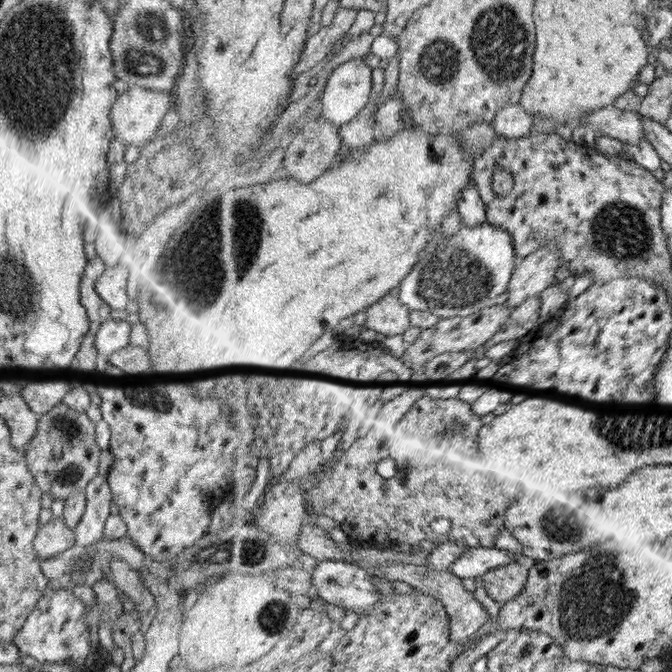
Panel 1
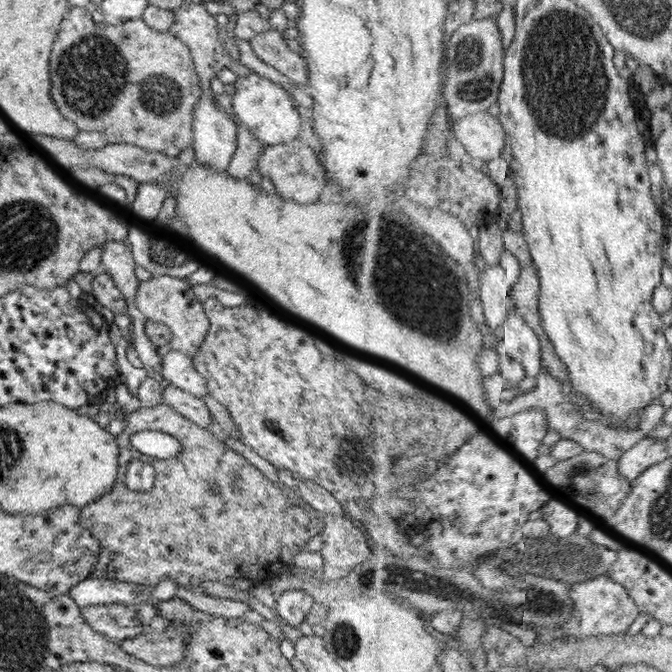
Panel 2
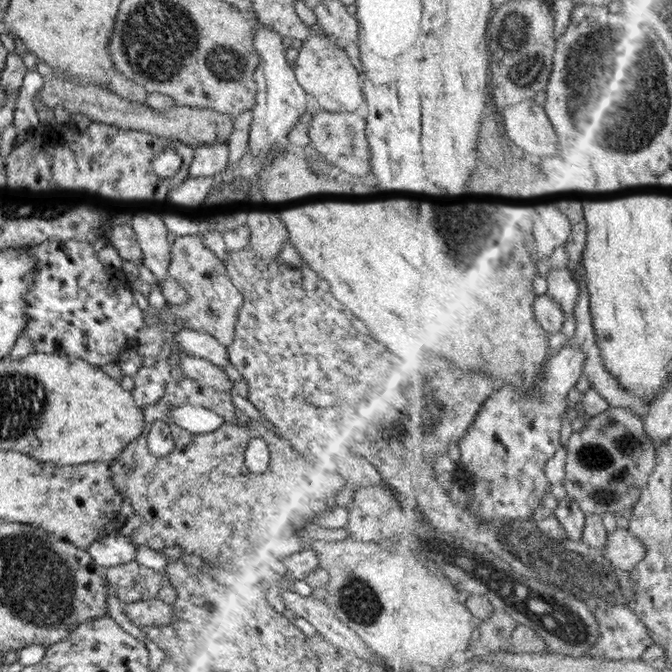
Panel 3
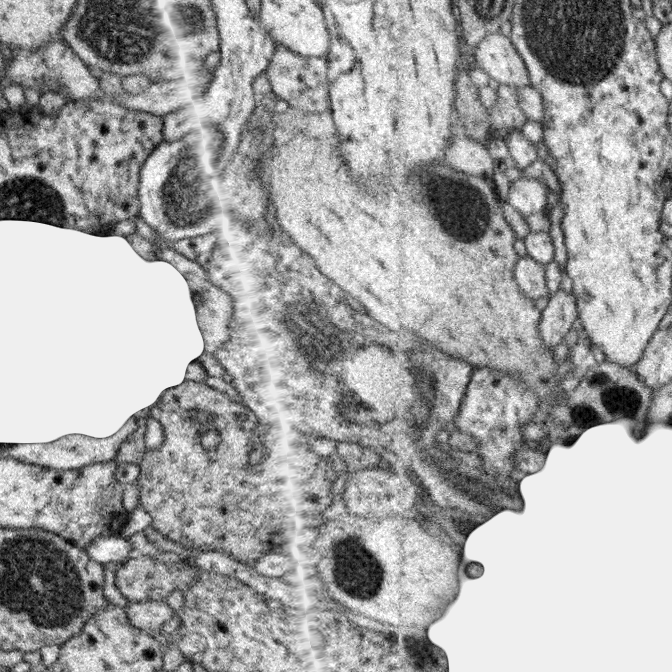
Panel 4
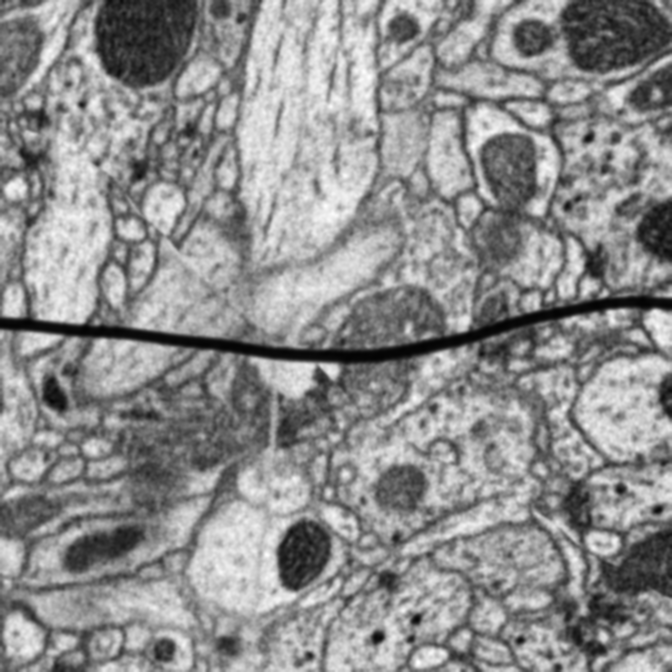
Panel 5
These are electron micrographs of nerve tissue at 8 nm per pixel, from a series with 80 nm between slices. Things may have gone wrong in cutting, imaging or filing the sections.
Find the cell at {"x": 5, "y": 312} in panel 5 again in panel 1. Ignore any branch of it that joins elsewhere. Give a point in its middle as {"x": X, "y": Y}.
{"x": 21, "y": 422}

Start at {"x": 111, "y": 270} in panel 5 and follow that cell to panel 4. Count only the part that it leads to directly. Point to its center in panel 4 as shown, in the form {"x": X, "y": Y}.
{"x": 561, "y": 315}

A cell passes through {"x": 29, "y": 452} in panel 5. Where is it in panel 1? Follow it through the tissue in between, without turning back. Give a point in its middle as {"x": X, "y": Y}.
{"x": 51, "y": 539}

